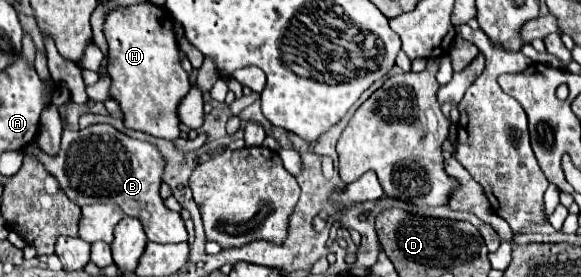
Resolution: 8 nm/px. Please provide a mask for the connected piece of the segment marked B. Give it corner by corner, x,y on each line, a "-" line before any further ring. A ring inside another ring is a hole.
90,125
82,131
62,131
62,149
56,157
44,155
40,149
32,149
50,173
58,179
60,187
76,205
92,203
116,203
130,217
138,217
148,241
154,243
182,243
188,239
188,231
180,213
164,207
160,197
160,175
164,169
162,155
146,141
130,139
116,131
112,125

